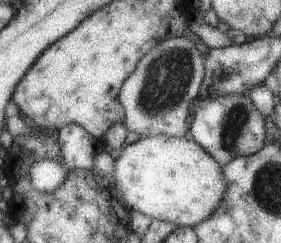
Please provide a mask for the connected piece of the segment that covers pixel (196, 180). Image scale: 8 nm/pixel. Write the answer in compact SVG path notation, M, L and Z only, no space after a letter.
M158 135L149 138L140 138L140 140L127 145L125 149L122 150L122 154L119 158L115 159L114 166L114 183L111 187L112 191L116 193L115 187L119 188L119 191L123 193L123 199L125 200L125 208L129 209L131 212L139 212L141 214L148 215L153 220L161 220L164 222L172 223L176 227L195 227L198 223L211 217L211 214L220 206L220 203L225 197L226 191L228 190L228 183L226 182L224 171L222 170L222 165L217 163L211 155L201 147L195 140L188 136L183 136L178 138L175 136L164 136Z

